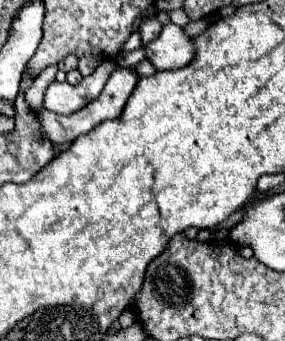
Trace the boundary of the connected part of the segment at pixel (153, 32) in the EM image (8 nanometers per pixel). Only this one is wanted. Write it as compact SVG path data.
M157 17L147 19L147 21L141 25L141 29L139 29L141 43L143 43L143 45L145 45L145 43L151 43L153 39L159 37L159 33L161 33L161 23L159 23L159 19L157 19Z

